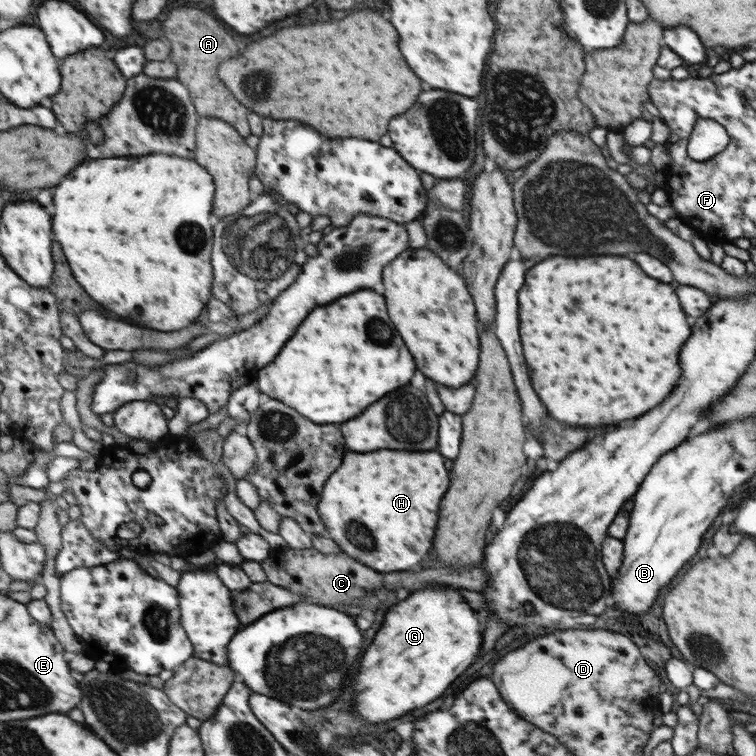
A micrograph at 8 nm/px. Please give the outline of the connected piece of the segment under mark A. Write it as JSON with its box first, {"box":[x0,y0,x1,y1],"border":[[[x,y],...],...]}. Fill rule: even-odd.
{"box":[165,8,252,136],"border":[[[175,8],[165,24],[165,32],[173,42],[173,62],[177,64],[177,79],[190,91],[192,101],[201,117],[217,117],[229,122],[243,136],[252,134],[252,127],[247,120],[247,108],[231,94],[231,90],[219,78],[219,66],[227,58],[239,54],[235,38],[221,26],[211,14],[197,8]],[[203,14],[203,22],[199,22]]]}

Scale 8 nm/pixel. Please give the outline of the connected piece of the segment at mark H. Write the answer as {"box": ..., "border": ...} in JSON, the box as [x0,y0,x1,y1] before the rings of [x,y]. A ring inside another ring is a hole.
{"box":[316,450,447,572],"border":[[[377,450],[369,454],[345,454],[345,462],[327,477],[323,483],[316,506],[318,517],[328,532],[327,537],[337,544],[340,551],[353,560],[377,570],[377,572],[399,572],[415,566],[427,556],[431,546],[437,504],[447,490],[447,470],[443,456],[437,452],[405,452],[405,450]]]}

